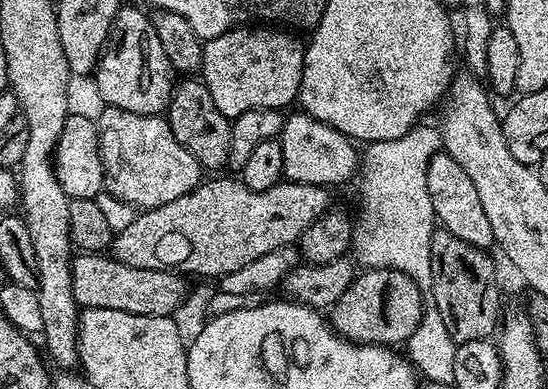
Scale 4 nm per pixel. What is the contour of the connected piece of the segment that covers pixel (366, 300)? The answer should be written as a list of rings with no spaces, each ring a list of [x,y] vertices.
[[[363,269],[354,279],[354,283],[336,300],[336,304],[328,311],[328,321],[343,338],[359,344],[381,344],[391,348],[404,344],[412,332],[416,332],[416,324],[420,324],[424,309],[424,292],[404,272],[399,270]]]

